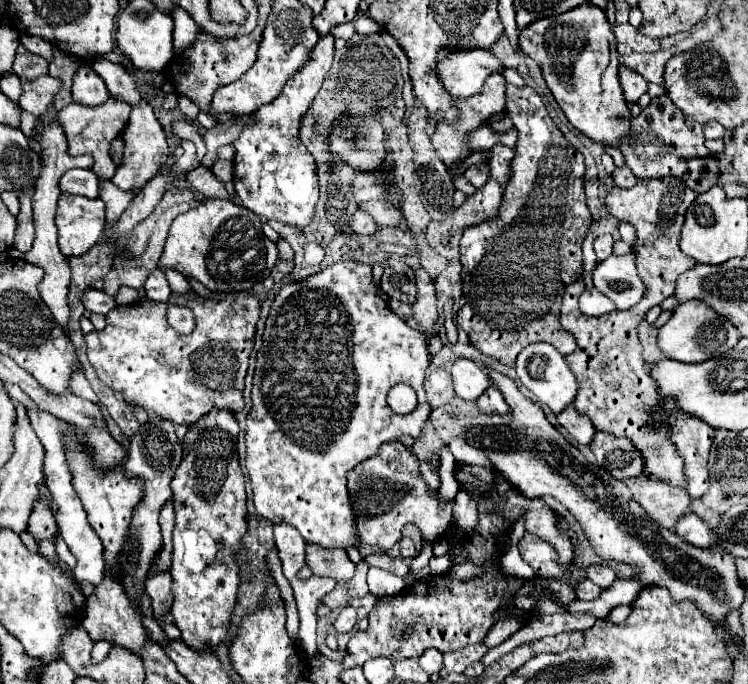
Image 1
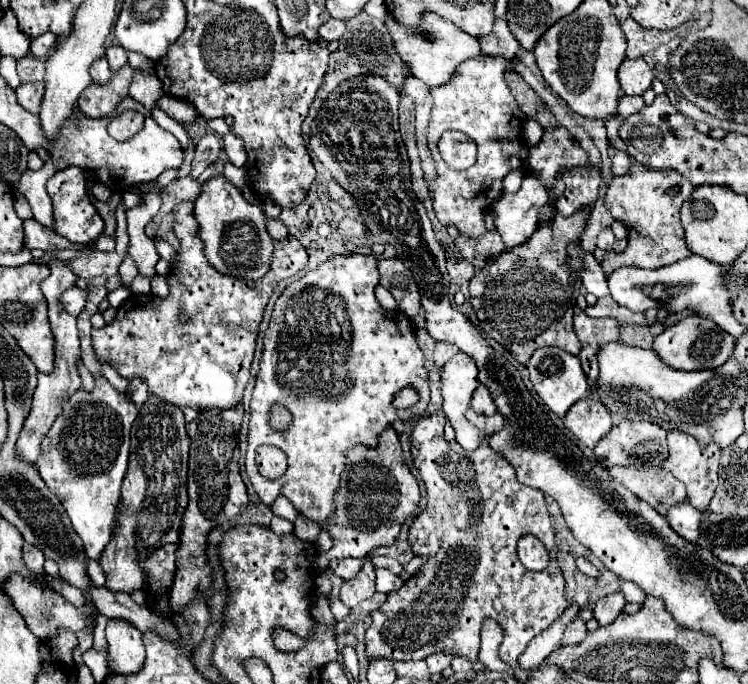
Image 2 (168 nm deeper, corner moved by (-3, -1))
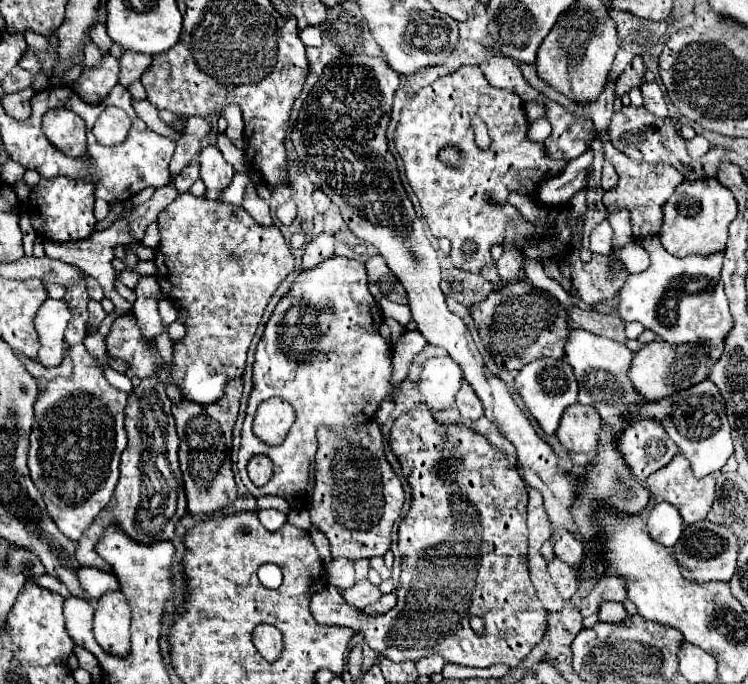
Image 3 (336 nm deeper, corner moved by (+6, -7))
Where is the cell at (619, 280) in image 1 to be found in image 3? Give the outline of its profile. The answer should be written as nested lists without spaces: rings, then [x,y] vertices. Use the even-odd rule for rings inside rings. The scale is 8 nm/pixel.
[[[658,236],[642,238],[640,244],[650,254],[652,264],[648,270],[640,272],[640,274],[630,274],[628,280],[624,282],[622,290],[616,296],[618,316],[624,322],[640,322],[644,328],[652,330],[660,340],[674,344],[674,346],[678,346],[678,344],[702,344],[708,348],[708,356],[712,358],[712,362],[716,362],[724,350],[724,342],[728,338],[728,332],[732,330],[732,314],[728,310],[728,298],[724,294],[724,284],[720,278],[724,252],[716,252],[716,254],[708,254],[708,256],[692,254],[692,256],[676,258],[664,250]]]

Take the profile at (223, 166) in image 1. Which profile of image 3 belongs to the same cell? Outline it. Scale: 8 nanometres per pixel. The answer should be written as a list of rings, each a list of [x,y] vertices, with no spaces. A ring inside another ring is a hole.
[[[224,106],[224,110],[220,112],[222,118],[226,118],[228,122],[228,128],[226,128],[226,136],[234,142],[238,138],[242,138],[242,132],[244,132],[244,118],[240,114],[240,108],[238,106]]]

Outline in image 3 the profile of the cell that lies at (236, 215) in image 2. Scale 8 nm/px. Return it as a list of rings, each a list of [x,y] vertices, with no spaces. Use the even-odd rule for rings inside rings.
[[[206,146],[200,152],[200,178],[204,180],[208,200],[220,200],[220,190],[224,190],[234,176],[234,168],[222,158],[218,146]]]

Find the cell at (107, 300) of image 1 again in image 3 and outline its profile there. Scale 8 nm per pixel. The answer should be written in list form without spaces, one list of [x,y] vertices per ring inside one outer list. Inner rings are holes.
[[[48,298],[36,318],[34,326],[40,338],[40,350],[38,350],[38,362],[44,368],[56,368],[62,364],[64,358],[64,328],[70,320],[70,310],[66,308],[64,300],[52,300]]]

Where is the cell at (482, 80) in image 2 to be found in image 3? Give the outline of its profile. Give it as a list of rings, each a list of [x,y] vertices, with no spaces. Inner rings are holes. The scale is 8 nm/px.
[[[462,66],[452,74],[440,76],[426,88],[420,88],[402,108],[400,122],[394,132],[396,150],[404,162],[406,178],[420,200],[422,216],[436,238],[450,238],[450,258],[456,268],[472,274],[488,264],[494,264],[490,248],[504,242],[504,226],[516,222],[516,242],[526,258],[542,260],[552,256],[568,256],[572,246],[572,230],[568,226],[568,206],[544,206],[540,208],[538,222],[528,222],[518,208],[508,204],[508,194],[518,192],[528,198],[536,196],[536,190],[548,176],[558,176],[566,162],[554,162],[546,158],[544,144],[528,140],[528,120],[524,118],[522,98],[510,90],[500,90],[488,84],[478,66]],[[478,114],[490,134],[490,150],[480,150],[474,142],[474,130],[470,116]],[[454,146],[462,154],[460,166],[448,166],[438,160],[438,150]],[[484,196],[494,196],[496,204],[486,204]],[[466,238],[472,238],[478,246],[474,256],[462,252]]]

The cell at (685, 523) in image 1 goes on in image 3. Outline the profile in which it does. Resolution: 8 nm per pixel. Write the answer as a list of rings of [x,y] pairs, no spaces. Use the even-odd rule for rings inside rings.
[[[664,500],[656,502],[656,506],[652,508],[646,520],[646,526],[648,526],[648,534],[652,536],[652,540],[662,546],[674,546],[684,530],[680,512]]]

